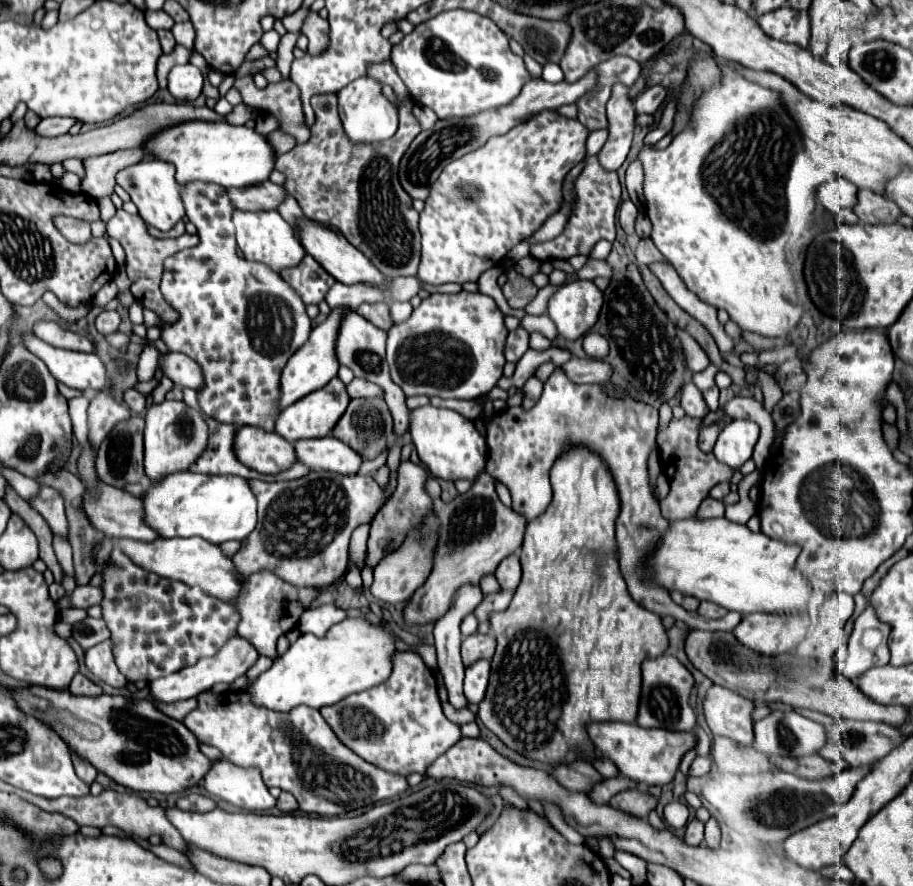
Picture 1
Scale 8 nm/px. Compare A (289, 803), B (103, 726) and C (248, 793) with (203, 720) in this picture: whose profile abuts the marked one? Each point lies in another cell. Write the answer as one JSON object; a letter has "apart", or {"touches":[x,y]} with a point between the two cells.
{"A":{"touches":[294,798]},"B":{"touches":[191,732]},"C":{"touches":[248,766]}}

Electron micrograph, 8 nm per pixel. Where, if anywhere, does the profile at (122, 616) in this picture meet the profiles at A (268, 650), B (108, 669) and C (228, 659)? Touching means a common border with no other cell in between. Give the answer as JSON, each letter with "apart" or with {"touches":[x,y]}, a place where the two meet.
{"A":{"touches":[238,615]},"B":{"touches":[115,661]},"C":{"touches":[194,663]}}

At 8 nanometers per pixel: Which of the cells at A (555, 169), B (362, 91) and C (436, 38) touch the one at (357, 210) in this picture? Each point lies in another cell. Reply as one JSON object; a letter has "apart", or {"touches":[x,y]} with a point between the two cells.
{"A":{"touches":[419,243]},"B":{"touches":[364,142]},"C":{"touches":[412,98]}}

